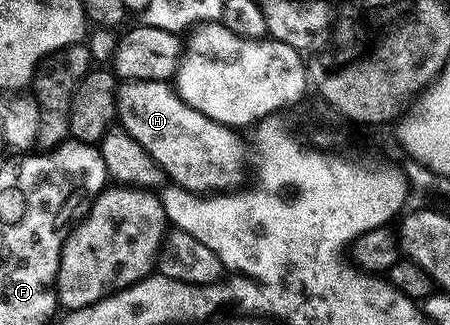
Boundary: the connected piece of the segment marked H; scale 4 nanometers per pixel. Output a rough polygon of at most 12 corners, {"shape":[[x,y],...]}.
{"shape":[[123,81],[118,122],[197,195],[247,179],[238,130],[170,82]]}

